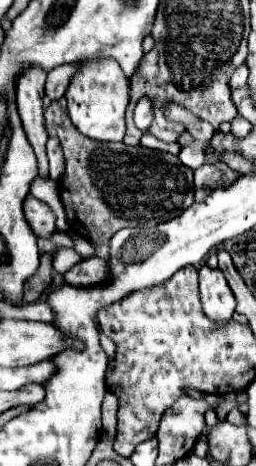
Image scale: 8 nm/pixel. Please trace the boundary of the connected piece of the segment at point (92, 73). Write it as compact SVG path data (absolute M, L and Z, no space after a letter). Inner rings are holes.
M93 59L81 63L75 73L65 99L69 103L69 117L73 125L93 141L123 141L125 137L125 109L129 105L129 81L119 63L113 59Z

